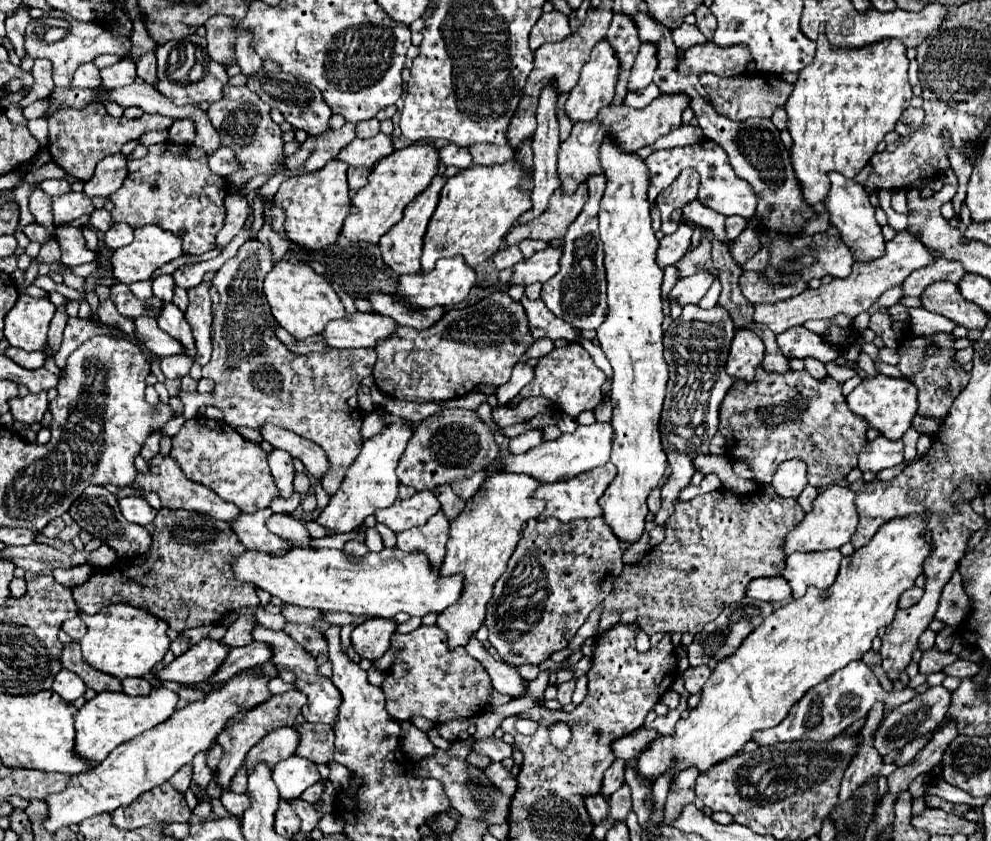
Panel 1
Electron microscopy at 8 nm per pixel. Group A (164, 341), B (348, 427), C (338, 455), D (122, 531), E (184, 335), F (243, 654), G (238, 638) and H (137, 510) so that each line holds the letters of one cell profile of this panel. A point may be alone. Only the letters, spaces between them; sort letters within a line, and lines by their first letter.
A
B C
D
E
F
G
H

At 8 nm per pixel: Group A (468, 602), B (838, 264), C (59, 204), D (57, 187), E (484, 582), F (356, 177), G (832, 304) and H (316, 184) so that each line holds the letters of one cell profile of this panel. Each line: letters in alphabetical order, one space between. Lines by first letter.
A E
B
C
D
F
G
H

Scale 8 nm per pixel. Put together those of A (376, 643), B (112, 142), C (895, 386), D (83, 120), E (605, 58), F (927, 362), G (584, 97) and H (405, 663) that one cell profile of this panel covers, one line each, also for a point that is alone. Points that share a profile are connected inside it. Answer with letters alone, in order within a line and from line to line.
A
B D
C
E G
F
H

